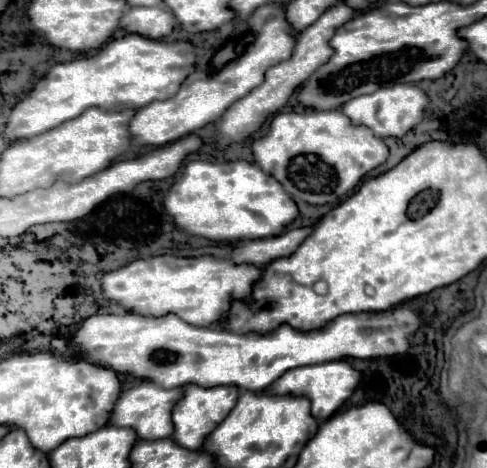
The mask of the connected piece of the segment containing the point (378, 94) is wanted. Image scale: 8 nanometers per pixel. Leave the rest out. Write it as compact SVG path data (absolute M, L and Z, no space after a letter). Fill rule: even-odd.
M395 84L395 86L385 86L383 90L375 90L373 94L353 98L351 102L347 102L347 106L343 106L343 112L351 118L353 124L363 124L363 126L371 128L375 132L375 136L401 138L423 120L425 108L427 108L427 94L419 86ZM419 114L421 114L421 118L419 118Z

